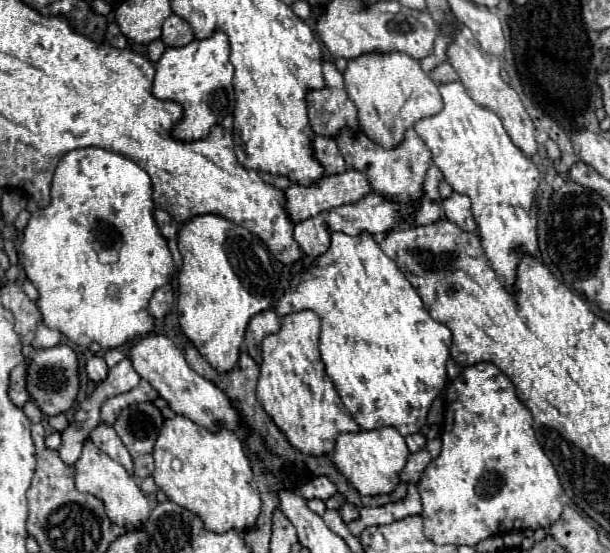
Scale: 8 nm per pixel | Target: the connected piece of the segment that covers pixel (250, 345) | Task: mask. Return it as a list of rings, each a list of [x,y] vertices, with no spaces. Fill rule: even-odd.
[[[270,308],[270,310],[266,310],[266,312],[260,312],[260,314],[256,314],[252,320],[250,320],[250,324],[248,324],[248,328],[246,328],[246,350],[248,350],[248,354],[254,358],[254,360],[262,360],[262,356],[260,356],[260,344],[262,344],[262,340],[268,336],[268,334],[274,334],[274,332],[278,332],[280,330],[280,318],[278,318],[278,314]]]

